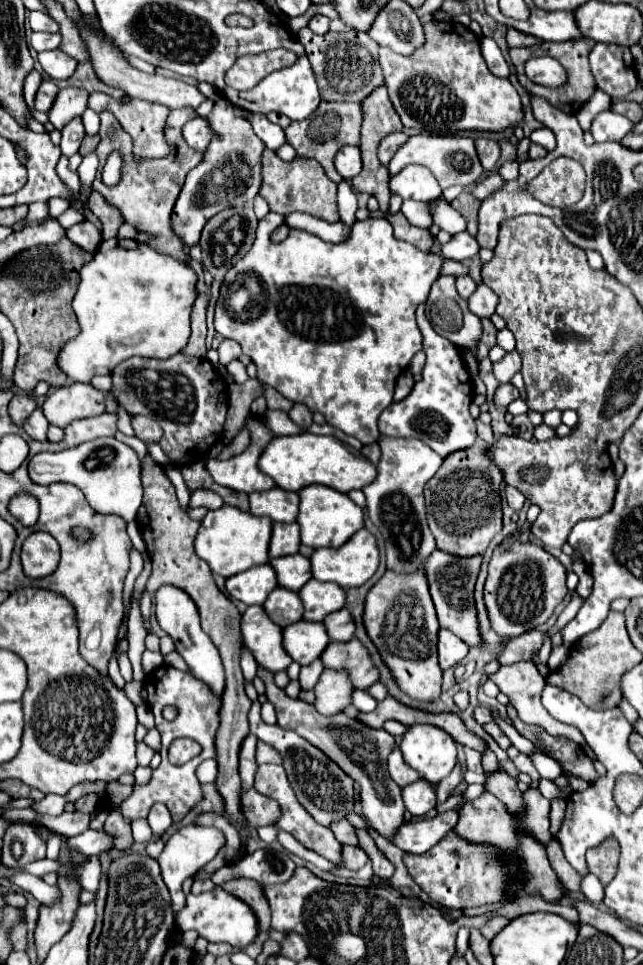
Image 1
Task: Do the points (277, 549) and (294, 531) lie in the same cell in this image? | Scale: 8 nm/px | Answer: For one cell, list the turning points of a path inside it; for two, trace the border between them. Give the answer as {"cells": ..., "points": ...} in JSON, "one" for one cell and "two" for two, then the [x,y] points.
{"cells":"one","points":[[287,539]]}

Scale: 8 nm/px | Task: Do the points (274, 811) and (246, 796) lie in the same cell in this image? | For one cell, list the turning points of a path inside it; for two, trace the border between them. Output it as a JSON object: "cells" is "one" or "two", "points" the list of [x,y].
{"cells":"one","points":[[260,811]]}

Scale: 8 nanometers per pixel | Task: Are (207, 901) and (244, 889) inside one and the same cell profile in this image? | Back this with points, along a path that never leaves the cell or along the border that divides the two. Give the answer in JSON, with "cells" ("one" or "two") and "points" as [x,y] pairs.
{"cells":"two","points":[[222,887],[250,906],[252,912],[256,915],[256,920],[259,922],[259,933]]}

